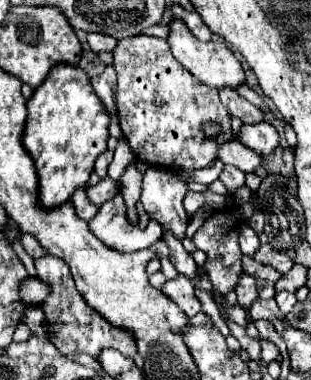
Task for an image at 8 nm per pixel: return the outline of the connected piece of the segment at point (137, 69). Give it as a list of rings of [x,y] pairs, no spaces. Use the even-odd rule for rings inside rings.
[[[143,34],[125,38],[125,40],[119,40],[119,44],[111,54],[113,54],[113,66],[117,70],[115,100],[117,100],[119,126],[123,130],[127,144],[133,148],[135,156],[153,166],[159,164],[173,172],[183,168],[197,170],[197,168],[209,166],[217,158],[219,146],[225,140],[229,140],[227,130],[231,130],[231,116],[227,108],[221,104],[217,90],[211,90],[211,86],[205,86],[187,68],[179,66],[179,62],[175,62],[171,54],[171,48],[163,38],[153,38]],[[203,122],[219,122],[223,126],[223,138],[217,138],[217,140],[203,138],[203,130],[201,130]]]

